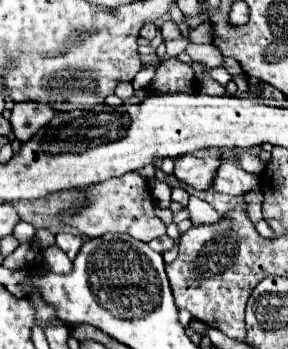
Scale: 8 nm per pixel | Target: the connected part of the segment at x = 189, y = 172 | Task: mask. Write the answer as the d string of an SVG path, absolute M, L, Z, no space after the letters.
M199 151L193 155L181 155L175 159L175 177L193 189L209 189L217 171L221 151Z

